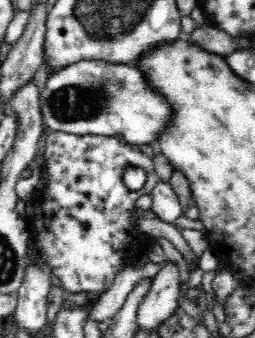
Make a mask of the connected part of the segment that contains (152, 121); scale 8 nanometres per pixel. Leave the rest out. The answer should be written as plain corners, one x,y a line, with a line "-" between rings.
100,59
72,62
68,66
49,72
46,88
39,96
39,105
43,122
52,131
62,130
79,137
88,134
116,137
122,135
124,139
129,140
130,145
140,147
153,143
158,146
157,139
172,114
168,102
148,88
148,83
144,81
144,75
138,71
138,67
134,68
134,65
129,63
116,64

